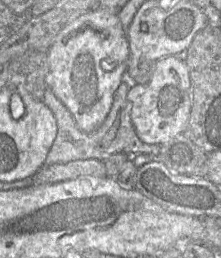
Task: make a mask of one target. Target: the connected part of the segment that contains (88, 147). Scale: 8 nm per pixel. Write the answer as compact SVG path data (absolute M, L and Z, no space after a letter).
M122 82L120 84L114 94L112 106L104 122L95 131L86 133L79 129L70 111L54 95L52 90L46 88L43 102L54 114L58 132L46 157L45 166L85 159L98 159L103 161L119 152L129 155L130 158L136 154L151 154L157 157L161 145L142 142L138 138L132 125L129 115L129 103L127 100L129 89L130 87L126 83Z

